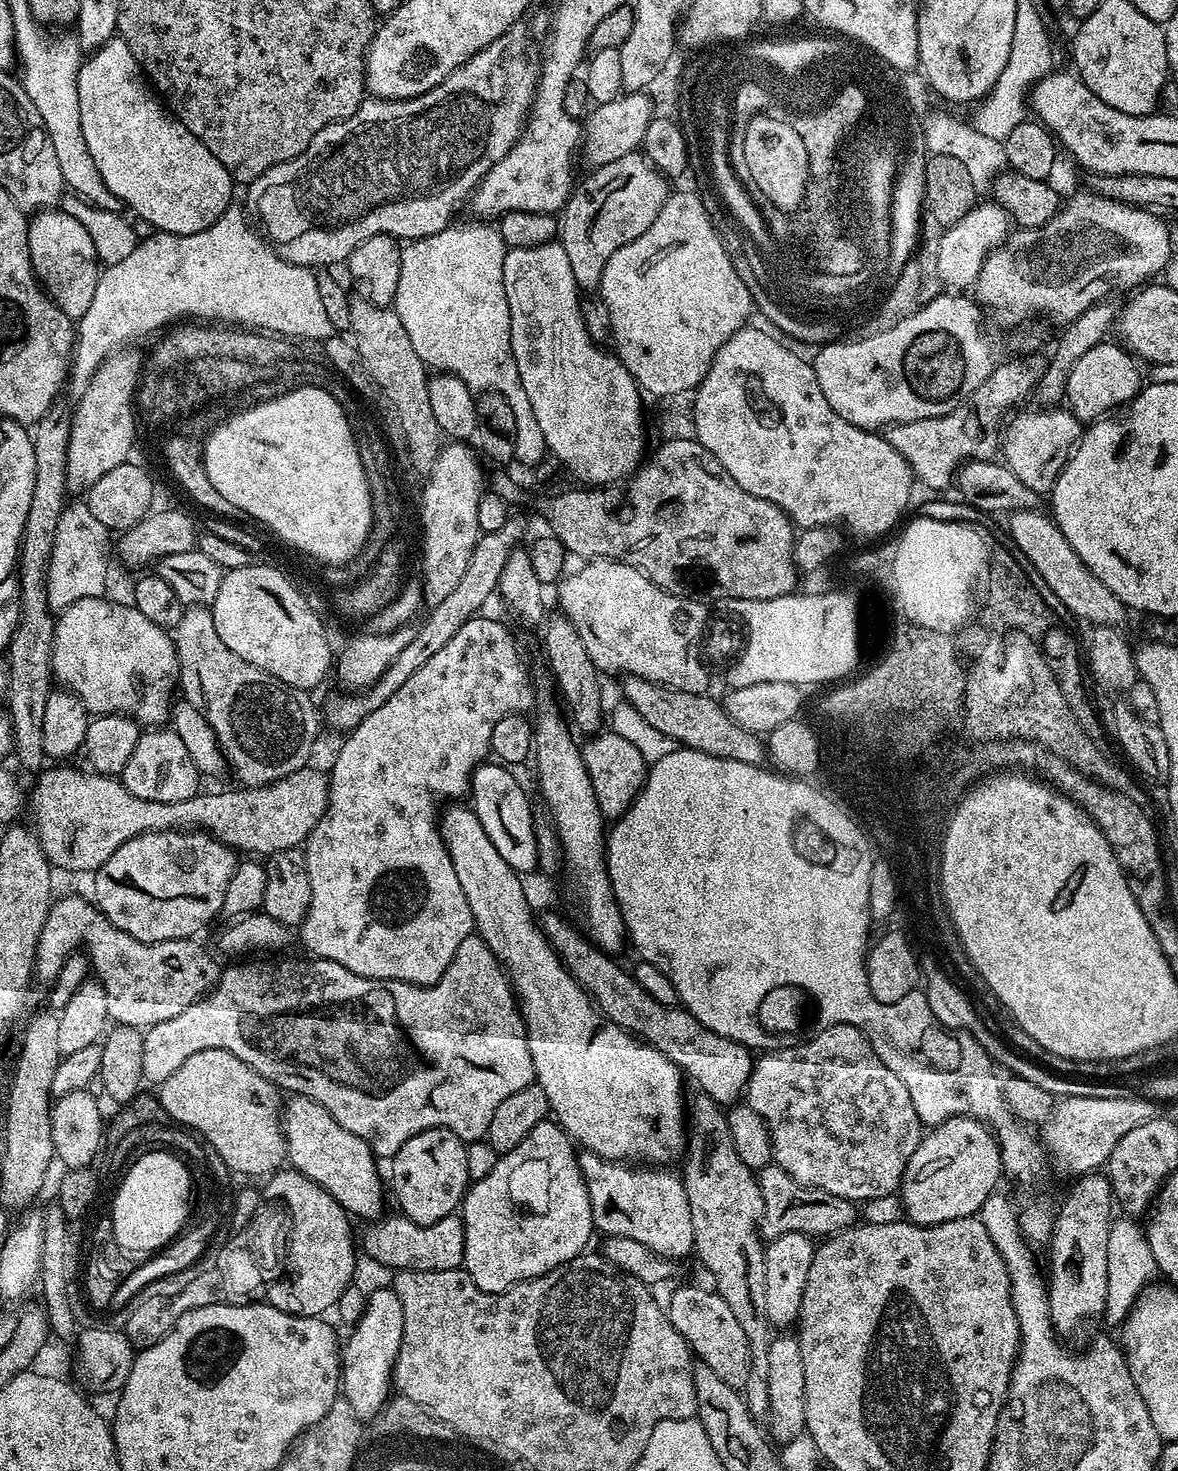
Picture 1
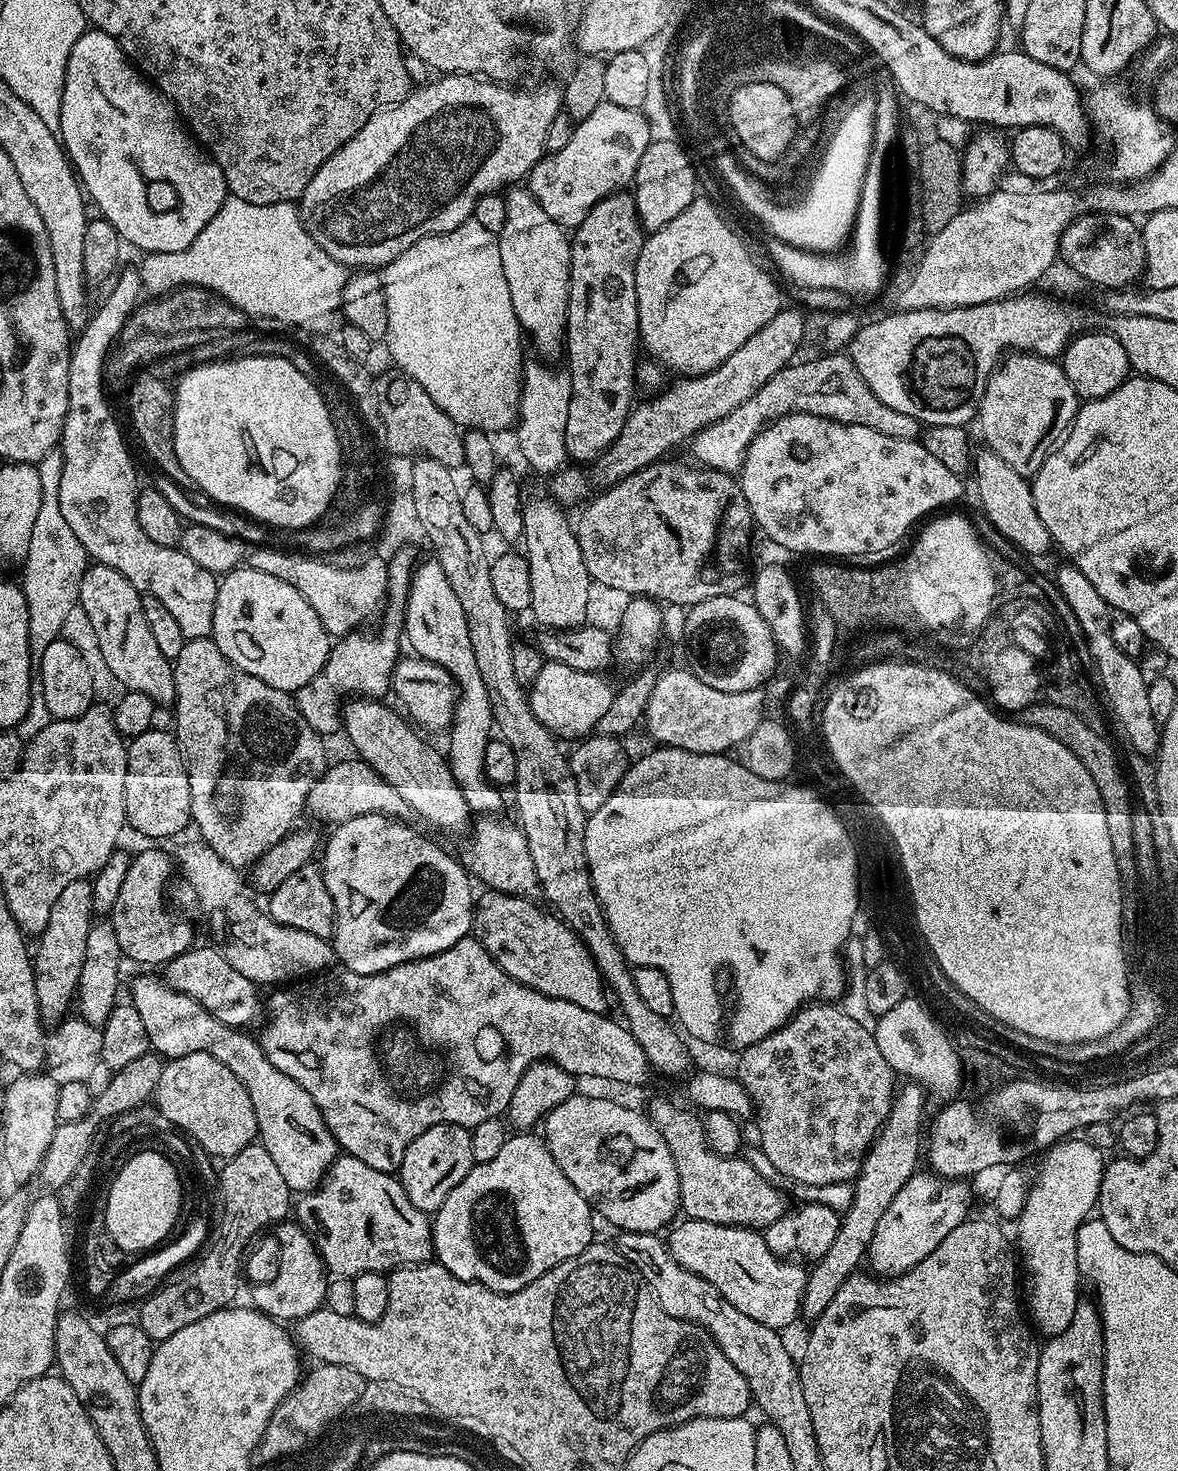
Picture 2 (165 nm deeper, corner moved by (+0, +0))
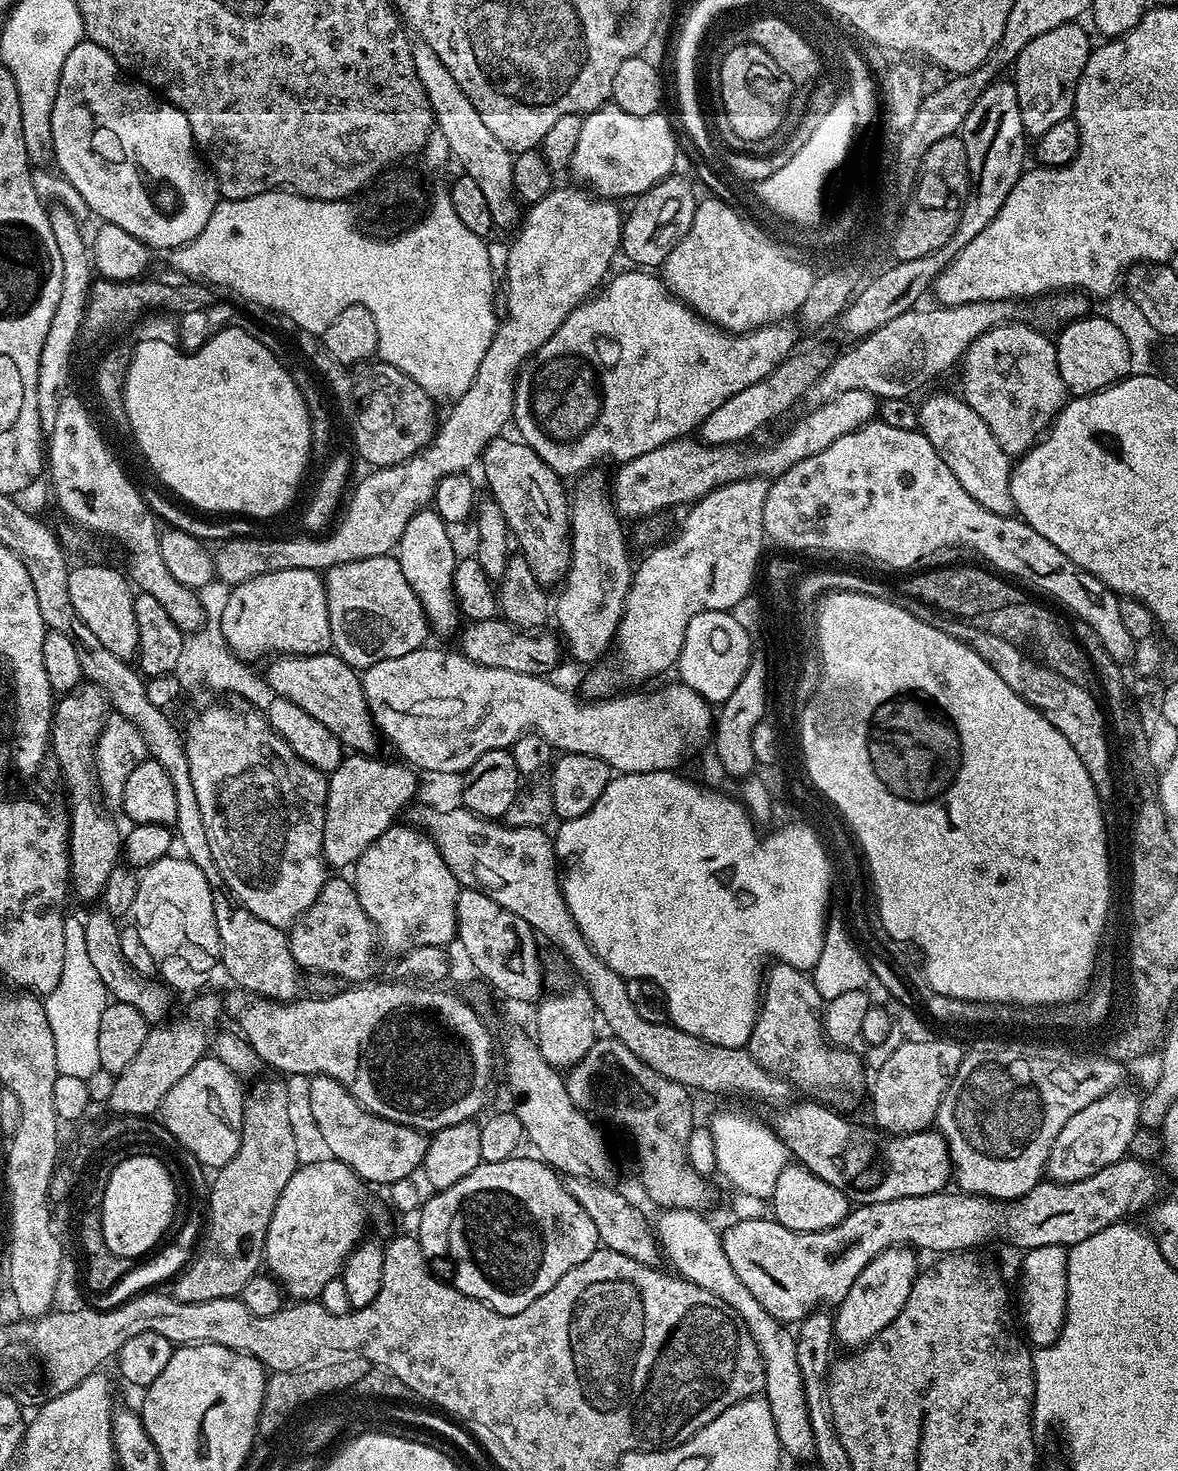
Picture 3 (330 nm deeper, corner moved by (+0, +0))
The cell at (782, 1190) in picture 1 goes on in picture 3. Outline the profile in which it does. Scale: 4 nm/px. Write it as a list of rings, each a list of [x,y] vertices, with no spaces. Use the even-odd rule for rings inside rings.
[[[614,1038],[597,1039],[590,1050],[586,1050],[586,1058],[572,1068],[567,1069],[564,1085],[574,1102],[583,1112],[593,1118],[601,1116],[604,1120],[613,1120],[618,1127],[624,1128],[626,1135],[632,1139],[636,1147],[636,1164],[640,1167],[640,1184],[644,1192],[657,1204],[657,1209],[690,1208],[703,1209],[703,1204],[708,1200],[709,1181],[690,1166],[686,1158],[686,1138],[690,1138],[694,1121],[692,1121],[692,1100],[689,1089],[682,1087],[678,1082],[670,1082],[658,1070],[650,1070],[646,1062],[642,1062],[622,1042]]]

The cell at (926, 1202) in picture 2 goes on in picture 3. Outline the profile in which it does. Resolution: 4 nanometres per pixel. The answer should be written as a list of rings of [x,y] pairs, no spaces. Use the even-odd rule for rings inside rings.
[[[907,1246],[882,1250],[882,1254],[878,1254],[878,1258],[874,1258],[874,1262],[870,1262],[870,1266],[866,1266],[858,1278],[854,1278],[854,1286],[846,1290],[846,1298],[835,1305],[832,1321],[835,1339],[848,1347],[845,1349],[863,1348],[886,1326],[890,1326],[894,1318],[898,1318],[906,1306],[906,1298],[910,1298],[910,1290],[918,1275],[916,1256],[917,1253]]]

